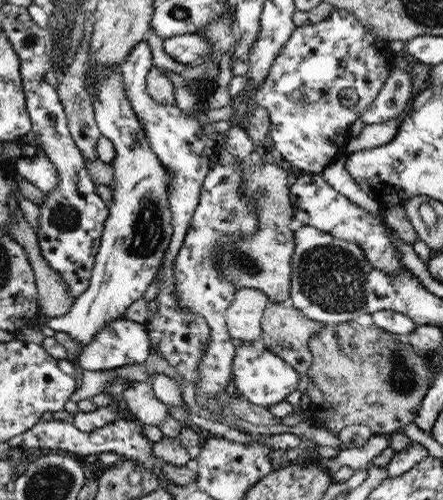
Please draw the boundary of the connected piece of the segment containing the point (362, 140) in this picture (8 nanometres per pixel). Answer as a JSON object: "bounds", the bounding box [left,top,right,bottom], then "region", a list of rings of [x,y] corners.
{"bounds":[347,116,403,154],"region":[[[396,116],[390,120],[365,125],[356,137],[347,140],[347,151],[349,154],[358,150],[374,149],[388,144],[396,137],[403,117]]]}

